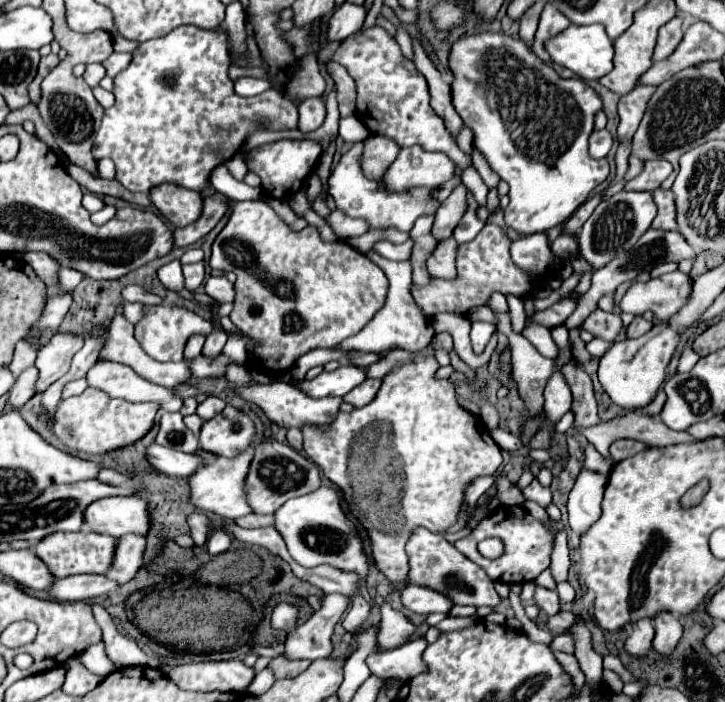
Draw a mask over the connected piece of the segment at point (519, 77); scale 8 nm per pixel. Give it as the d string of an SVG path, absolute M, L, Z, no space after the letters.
M480 32L460 38L450 48L448 68L454 76L450 84L452 102L464 126L472 132L472 144L482 152L490 168L510 186L510 204L504 210L506 226L520 234L536 234L564 224L610 174L608 158L594 160L588 156L588 136L594 130L594 116L602 110L600 96L576 76L560 78L522 38L512 38L504 32Z

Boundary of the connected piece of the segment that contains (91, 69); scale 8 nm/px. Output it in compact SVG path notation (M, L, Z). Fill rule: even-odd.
M86 66L84 80L86 80L90 86L98 86L98 82L100 82L104 76L106 76L104 66Z

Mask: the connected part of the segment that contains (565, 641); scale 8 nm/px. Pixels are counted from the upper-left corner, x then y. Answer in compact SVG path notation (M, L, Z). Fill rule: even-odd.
M560 634L554 638L550 648L556 648L556 650L566 652L566 654L574 654L574 638L570 638L570 634Z

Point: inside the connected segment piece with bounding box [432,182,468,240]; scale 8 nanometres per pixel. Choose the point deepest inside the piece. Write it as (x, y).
(451, 211)

